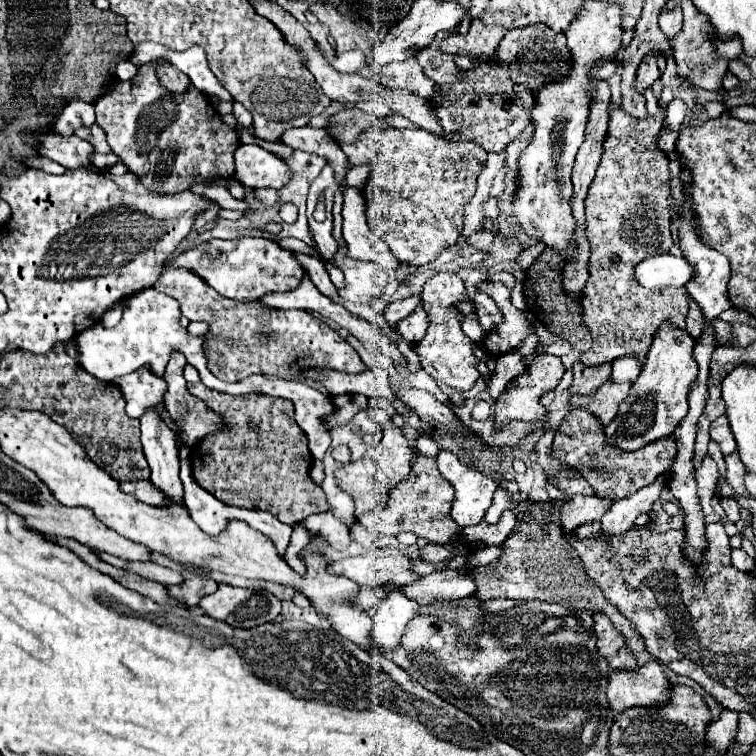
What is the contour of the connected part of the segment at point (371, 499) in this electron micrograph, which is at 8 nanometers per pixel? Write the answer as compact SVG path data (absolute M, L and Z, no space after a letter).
M368 409L368 416L380 424L383 430L383 437L379 443L375 443L359 461L345 463L341 469L335 471L335 481L341 491L351 495L355 503L355 515L361 517L369 511L385 509L389 501L389 491L409 475L409 467L413 461L413 449L401 429L393 425L391 418L380 409Z

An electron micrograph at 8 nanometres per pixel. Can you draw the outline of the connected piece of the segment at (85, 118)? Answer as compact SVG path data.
M73 99L65 105L65 111L61 113L63 117L55 121L55 129L57 131L65 131L69 135L73 135L73 129L83 127L83 125L93 125L95 123L95 111L89 103L81 101L81 99Z

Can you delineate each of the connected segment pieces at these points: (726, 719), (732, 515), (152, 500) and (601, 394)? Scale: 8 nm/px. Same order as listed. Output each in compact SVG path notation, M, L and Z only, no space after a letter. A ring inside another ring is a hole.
M725 709L717 721L713 721L707 727L707 741L717 753L723 753L729 749L729 745L735 741L737 735L737 717L739 713Z
M721 499L721 507L727 513L727 519L731 523L737 523L739 521L739 517L741 517L739 515L739 503L735 499Z
M129 481L129 483L119 483L119 489L123 493L135 495L141 503L145 505L165 505L167 497L163 493L157 493L157 489L153 489L151 481Z
M603 383L593 395L589 397L571 397L571 407L585 409L593 413L601 425L607 425L619 411L619 403L629 395L631 383Z

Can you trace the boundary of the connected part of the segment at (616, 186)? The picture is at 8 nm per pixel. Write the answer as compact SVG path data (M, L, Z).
M663 89L655 119L647 117L645 121L635 121L621 109L613 111L609 119L601 165L597 167L597 175L585 199L585 233L591 245L591 257L583 299L583 321L593 335L591 351L581 355L581 363L587 367L613 363L625 355L635 355L643 365L659 325L671 323L677 329L685 329L686 287L651 291L633 279L637 263L653 255L669 253L673 245L669 229L669 161L657 147L657 135L665 117L663 111L671 99L673 91Z

